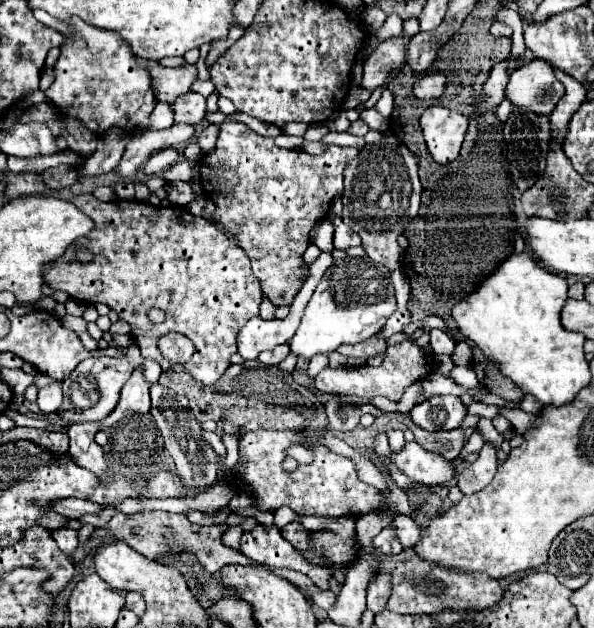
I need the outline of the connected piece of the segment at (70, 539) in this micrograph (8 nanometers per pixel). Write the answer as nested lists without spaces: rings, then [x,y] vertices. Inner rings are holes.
[[[60,528],[60,530],[54,530],[50,532],[52,538],[56,540],[58,548],[68,556],[76,546],[78,546],[78,532],[72,530],[72,528]]]

